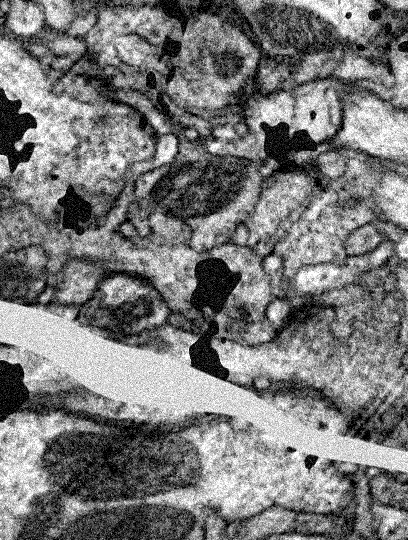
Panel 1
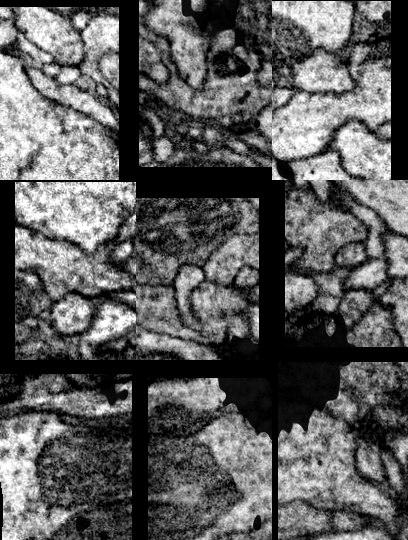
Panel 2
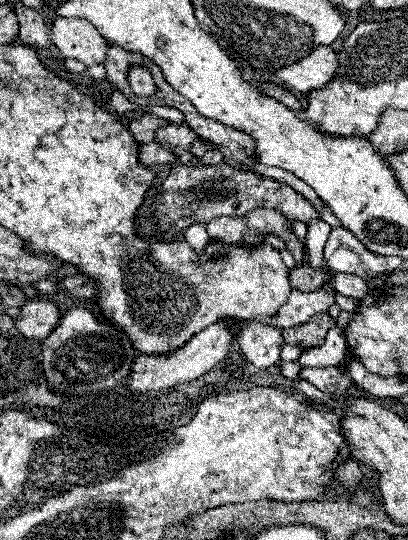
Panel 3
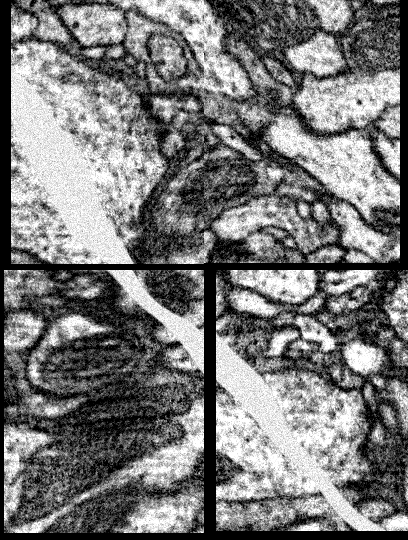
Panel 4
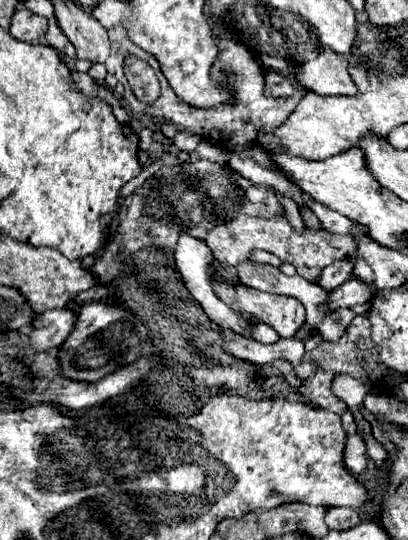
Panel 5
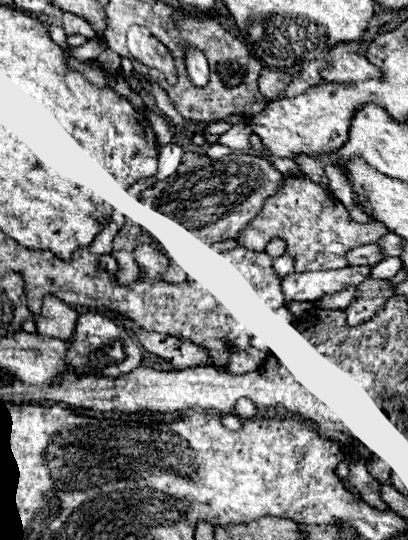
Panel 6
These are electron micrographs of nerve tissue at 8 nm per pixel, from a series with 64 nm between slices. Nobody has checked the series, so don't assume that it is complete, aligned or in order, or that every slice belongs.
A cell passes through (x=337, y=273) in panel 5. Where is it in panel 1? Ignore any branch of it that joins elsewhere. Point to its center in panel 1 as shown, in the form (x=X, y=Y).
(x=364, y=240)

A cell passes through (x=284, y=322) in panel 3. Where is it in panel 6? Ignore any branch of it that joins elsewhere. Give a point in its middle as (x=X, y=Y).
(x=387, y=268)

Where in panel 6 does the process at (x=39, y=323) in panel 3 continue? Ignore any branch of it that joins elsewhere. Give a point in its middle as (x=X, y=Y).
(x=57, y=321)

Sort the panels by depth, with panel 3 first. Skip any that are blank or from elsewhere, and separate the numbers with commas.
3, 4, 5, 2, 6, 1

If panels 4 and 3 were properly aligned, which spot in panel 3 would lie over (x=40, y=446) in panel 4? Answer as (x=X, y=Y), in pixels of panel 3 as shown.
(x=50, y=432)

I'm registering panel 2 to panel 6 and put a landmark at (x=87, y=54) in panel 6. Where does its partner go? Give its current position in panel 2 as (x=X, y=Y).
(x=58, y=84)

